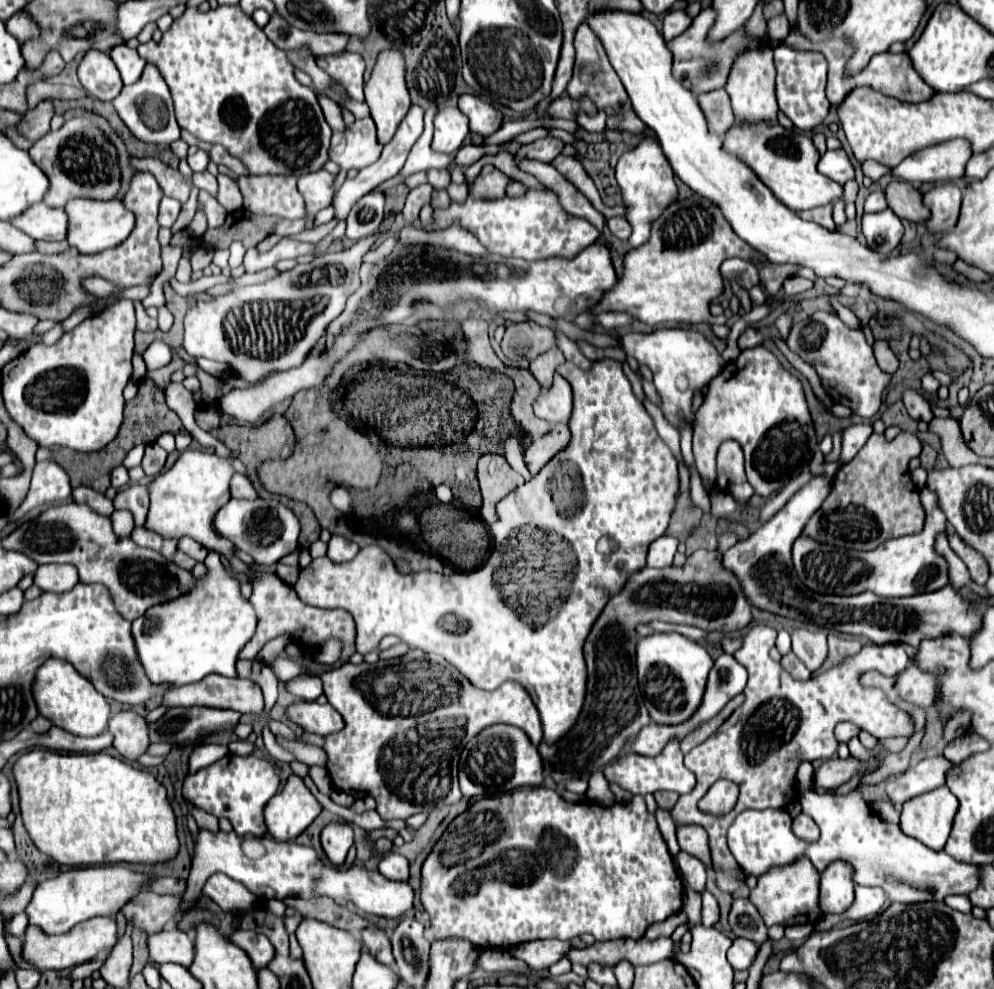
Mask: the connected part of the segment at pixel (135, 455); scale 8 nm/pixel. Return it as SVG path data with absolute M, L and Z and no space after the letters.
M139 444L139 446L135 446L135 448L133 448L133 450L127 454L127 458L125 458L123 466L127 466L127 468L133 468L133 466L141 464L141 460L143 460L143 452L145 452L145 444Z

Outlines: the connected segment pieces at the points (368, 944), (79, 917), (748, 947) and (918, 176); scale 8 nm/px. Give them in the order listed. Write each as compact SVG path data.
M367 926L367 928L363 928L363 932L361 932L361 942L363 942L363 946L369 950L369 954L371 954L373 958L377 958L381 964L393 966L395 960L393 960L391 942L389 942L385 930Z
M123 862L115 864L97 864L97 866L85 866L77 870L61 872L55 878L49 878L41 882L33 898L27 906L29 924L41 926L47 934L65 934L71 930L71 926L85 922L95 916L115 916L129 898L143 892L143 888L151 882L147 874L131 872Z
M735 938L731 948L727 950L727 960L731 962L731 966L735 970L747 970L753 962L753 958L757 956L759 948L755 942L747 940L747 938Z
M955 138L911 154L911 158L893 168L893 174L905 182L951 182L965 176L965 164L971 154L971 142Z

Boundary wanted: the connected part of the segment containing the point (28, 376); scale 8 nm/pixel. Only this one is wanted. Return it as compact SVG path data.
M117 300L95 318L83 320L73 330L65 332L53 346L31 346L27 352L11 360L1 370L3 402L11 418L31 436L39 446L67 446L79 452L93 452L107 446L115 436L123 420L123 388L131 378L133 356L133 332L135 310L131 300Z

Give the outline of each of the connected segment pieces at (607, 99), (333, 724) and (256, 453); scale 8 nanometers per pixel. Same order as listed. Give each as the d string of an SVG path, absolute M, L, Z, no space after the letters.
M581 24L575 30L575 66L573 66L573 76L567 84L567 94L571 94L573 98L581 98L581 96L589 96L597 108L607 108L607 106L615 106L615 104L623 104L627 100L627 92L617 76L617 72L613 70L613 66L607 60L607 54L601 46L601 42L597 42L595 34L591 32L591 28L587 24Z
M317 702L293 704L287 714L303 730L319 734L319 736L339 732L345 726L341 714L331 704L323 704L323 706Z
M273 414L269 420L265 420L259 426L239 426L239 424L225 424L219 426L217 430L213 430L213 436L217 436L221 442L225 442L233 452L237 452L239 460L245 464L247 468L247 476L249 480L257 478L255 470L257 464L261 460L269 460L269 458L281 458L281 450L283 450L283 458L287 458L293 452L293 444L295 444L295 434L291 424L281 416L281 414Z

